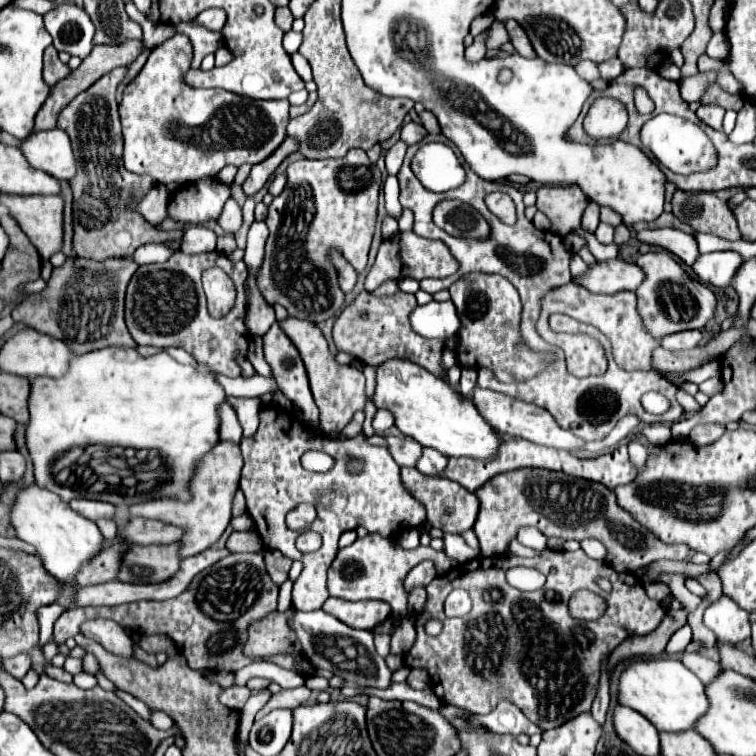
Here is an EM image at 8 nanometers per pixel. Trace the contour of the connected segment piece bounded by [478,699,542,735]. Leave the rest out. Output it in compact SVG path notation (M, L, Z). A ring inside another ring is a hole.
M506 699L500 701L492 713L478 715L478 721L494 733L510 733L510 735L542 733L540 727L536 727L532 721L528 721L524 717L524 713L514 703L510 703Z

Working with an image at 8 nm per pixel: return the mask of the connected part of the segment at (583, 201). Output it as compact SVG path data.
M578 185L566 187L540 187L536 207L550 219L550 231L564 237L580 227L580 217L590 203Z

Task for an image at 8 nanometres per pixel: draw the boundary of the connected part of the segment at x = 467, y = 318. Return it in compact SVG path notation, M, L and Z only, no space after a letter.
M470 273L452 283L450 295L462 321L462 327L456 335L458 337L456 351L460 365L464 367L474 365L476 369L490 367L498 381L510 383L534 377L552 361L550 355L534 353L522 343L518 333L522 305L516 287L508 279L488 273Z

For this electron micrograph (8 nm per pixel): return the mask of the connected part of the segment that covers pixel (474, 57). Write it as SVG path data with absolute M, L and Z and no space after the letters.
M488 29L482 31L478 37L474 37L474 43L466 49L466 59L468 61L480 61L486 55L486 37L488 37Z

